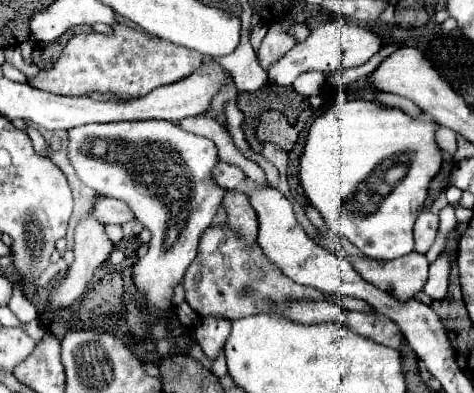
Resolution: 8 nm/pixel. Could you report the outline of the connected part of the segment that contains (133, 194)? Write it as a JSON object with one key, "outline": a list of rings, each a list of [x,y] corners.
{"outline":[[[169,120],[85,124],[85,126],[71,128],[67,132],[67,138],[69,138],[69,160],[73,168],[77,170],[77,176],[81,178],[81,182],[85,182],[87,186],[91,186],[95,192],[103,196],[125,202],[135,214],[135,220],[141,222],[151,232],[147,256],[133,266],[133,282],[145,294],[147,298],[145,304],[151,312],[155,314],[167,312],[173,306],[171,294],[175,284],[183,280],[185,270],[189,268],[189,264],[193,262],[197,254],[197,246],[203,232],[211,226],[213,216],[217,208],[223,204],[223,198],[227,194],[227,190],[221,188],[211,174],[215,164],[219,162],[217,146],[209,138],[189,134]]]}

